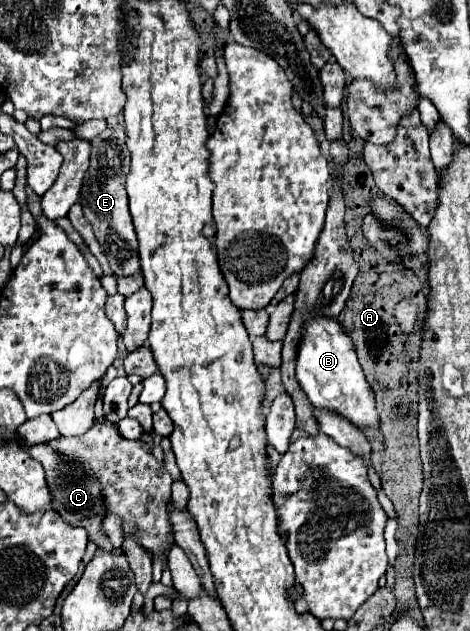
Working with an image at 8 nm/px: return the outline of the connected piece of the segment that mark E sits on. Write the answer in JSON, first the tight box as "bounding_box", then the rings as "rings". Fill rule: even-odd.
{"bounding_box":[80,125,140,277],"rings":[[[110,125],[106,131],[96,135],[90,143],[92,143],[90,169],[84,177],[84,185],[80,193],[80,205],[84,209],[84,217],[90,221],[94,235],[102,251],[106,253],[114,275],[118,277],[134,275],[140,269],[140,257],[138,257],[136,233],[128,213],[128,197],[124,189],[124,181],[128,175],[128,149],[126,149],[124,125],[116,125],[116,127]]]}

